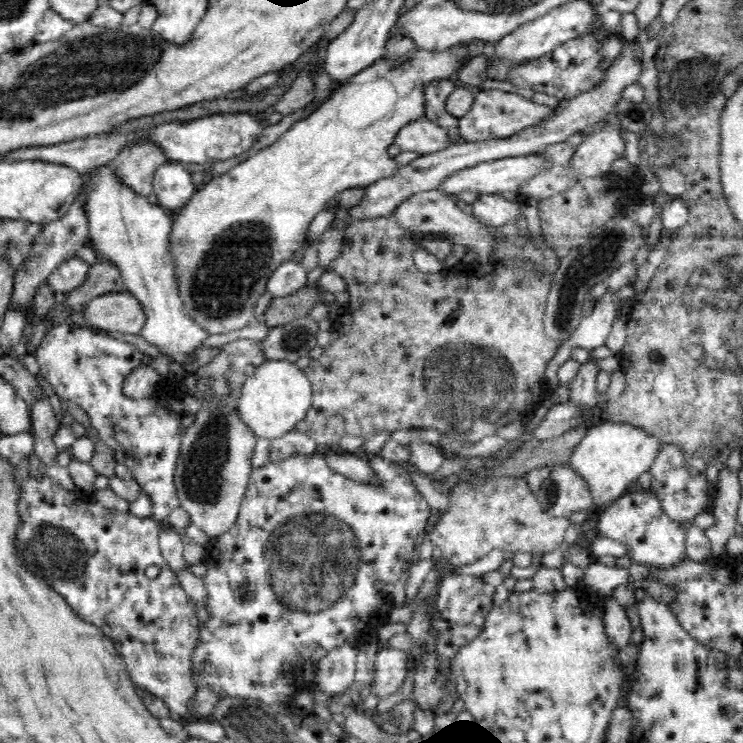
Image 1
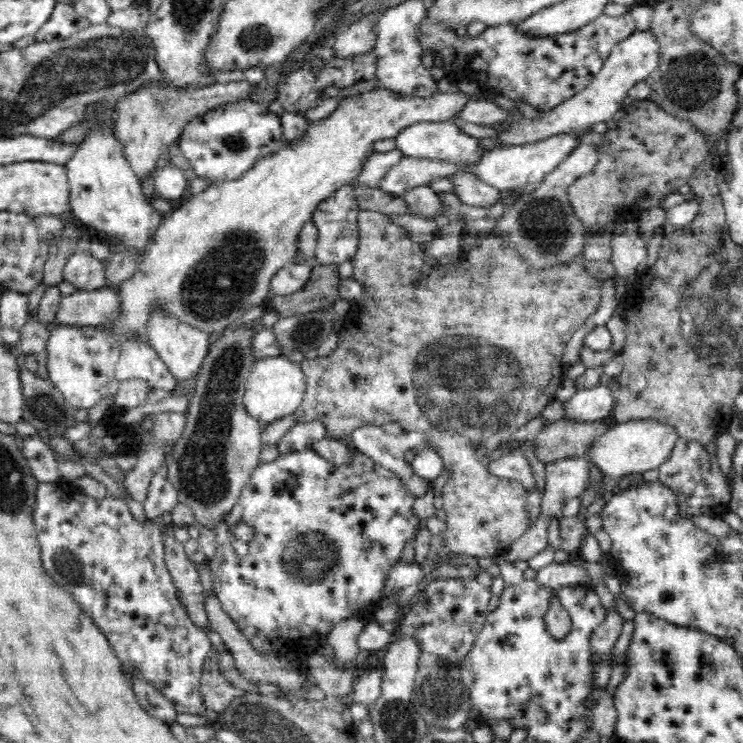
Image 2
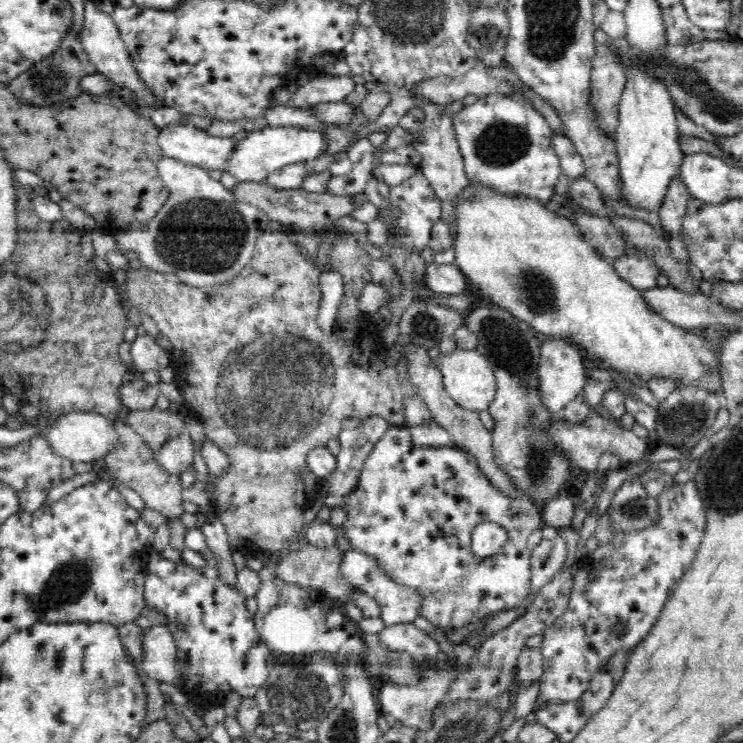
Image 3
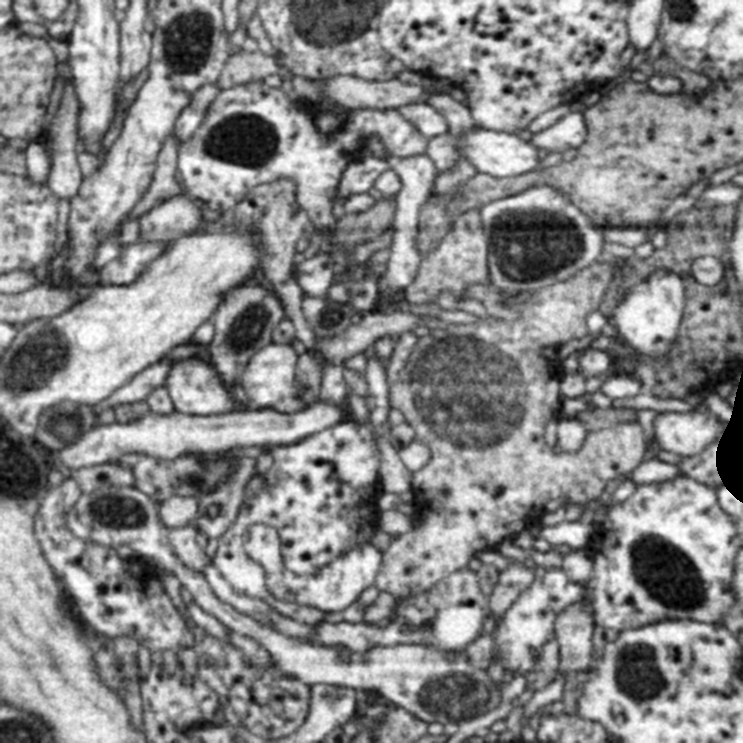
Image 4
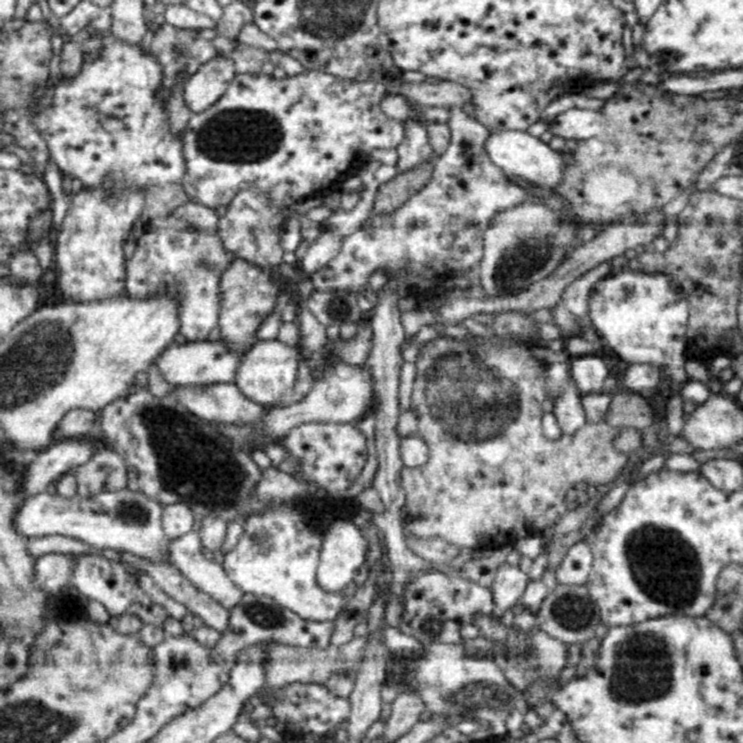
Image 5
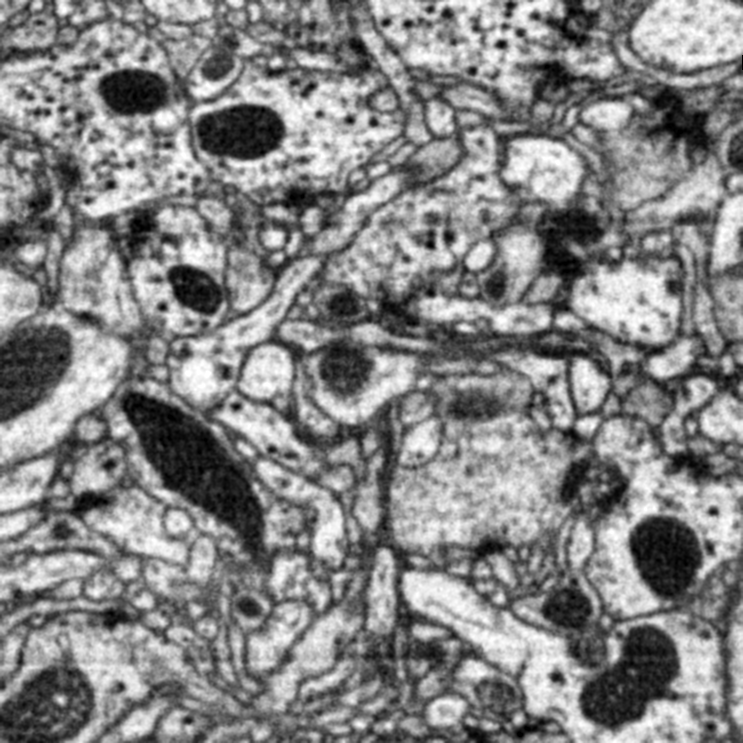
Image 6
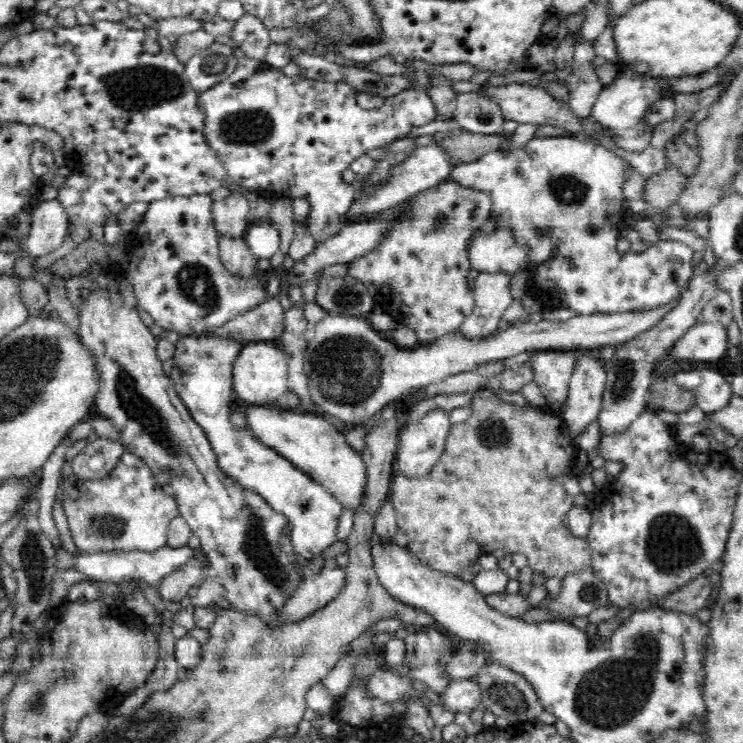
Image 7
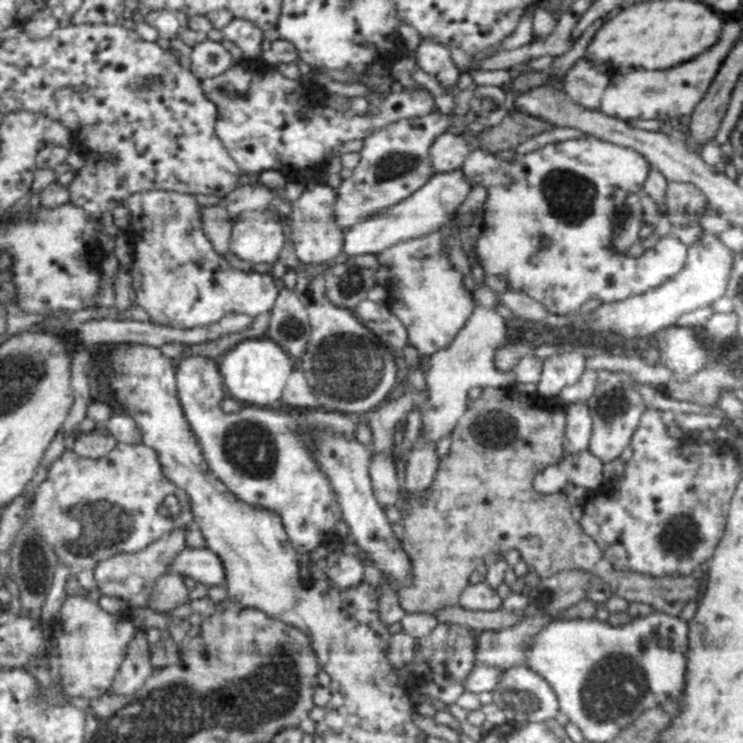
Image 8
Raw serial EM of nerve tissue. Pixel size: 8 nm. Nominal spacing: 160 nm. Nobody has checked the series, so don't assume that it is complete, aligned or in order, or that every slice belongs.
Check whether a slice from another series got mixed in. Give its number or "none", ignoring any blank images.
none

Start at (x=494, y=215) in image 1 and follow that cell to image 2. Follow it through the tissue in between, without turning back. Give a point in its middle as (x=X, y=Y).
(x=472, y=192)

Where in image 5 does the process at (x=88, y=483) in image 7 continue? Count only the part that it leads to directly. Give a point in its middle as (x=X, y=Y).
(x=186, y=552)

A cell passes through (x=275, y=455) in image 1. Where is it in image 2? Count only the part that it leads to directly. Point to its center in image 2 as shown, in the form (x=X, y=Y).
(x=300, y=438)

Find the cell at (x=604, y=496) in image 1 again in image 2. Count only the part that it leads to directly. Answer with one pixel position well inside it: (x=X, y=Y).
(x=631, y=447)

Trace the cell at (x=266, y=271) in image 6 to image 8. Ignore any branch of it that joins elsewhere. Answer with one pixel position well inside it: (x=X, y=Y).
(x=217, y=223)

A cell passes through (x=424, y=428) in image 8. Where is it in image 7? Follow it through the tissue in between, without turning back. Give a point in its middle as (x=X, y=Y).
(x=493, y=296)

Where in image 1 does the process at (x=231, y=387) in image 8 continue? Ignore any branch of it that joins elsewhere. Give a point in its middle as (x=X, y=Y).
(x=273, y=402)

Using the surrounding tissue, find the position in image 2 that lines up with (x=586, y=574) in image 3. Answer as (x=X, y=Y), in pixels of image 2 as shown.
(x=156, y=574)

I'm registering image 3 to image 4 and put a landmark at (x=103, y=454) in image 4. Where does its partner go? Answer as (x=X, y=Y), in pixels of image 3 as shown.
(x=639, y=454)

